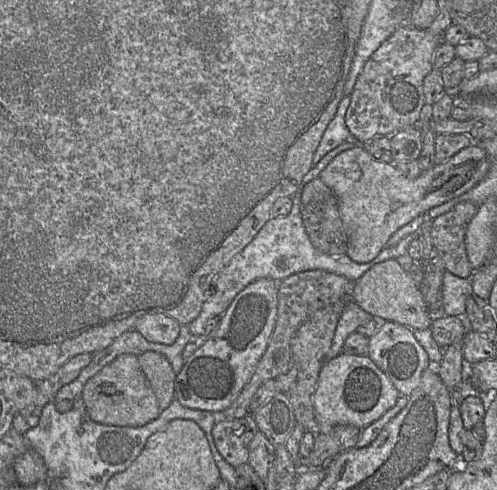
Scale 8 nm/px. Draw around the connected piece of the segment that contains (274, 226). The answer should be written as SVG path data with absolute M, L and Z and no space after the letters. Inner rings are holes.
M301 187L292 196L292 209L288 215L268 220L254 239L240 253L234 256L220 271L217 271L216 275L212 273L206 289L210 291L210 294L203 303L199 316L188 325L193 337L203 337L203 330L207 320L214 317L221 318L236 295L258 279L268 278L280 282L299 272L324 270L356 282L372 266L407 254L409 244L417 238L417 233L407 235L394 247L382 249L378 256L368 263L356 263L346 253L339 256L329 256L316 249L310 242L301 217L300 201ZM212 288L214 288L214 293L211 293Z

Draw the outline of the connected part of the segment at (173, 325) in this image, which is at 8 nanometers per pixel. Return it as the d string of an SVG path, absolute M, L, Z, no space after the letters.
M158 313L142 316L134 329L150 342L171 345L179 336L180 326L175 319Z

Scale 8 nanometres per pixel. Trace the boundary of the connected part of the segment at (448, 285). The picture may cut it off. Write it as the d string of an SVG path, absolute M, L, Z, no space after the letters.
M445 271L442 285L442 312L445 316L466 314L466 299L473 293L470 279Z

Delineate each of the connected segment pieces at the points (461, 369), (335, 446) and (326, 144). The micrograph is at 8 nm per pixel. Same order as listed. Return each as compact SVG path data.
M463 339L445 348L442 360L435 366L439 377L450 393L451 405L458 407L463 397L479 393L469 380L464 380L468 378L465 373L468 365L463 358L462 346Z
M316 420L314 425L316 426L307 431L315 437L308 462L311 467L324 467L342 451L355 447L362 431L346 424L335 425L330 430L319 430Z
M344 94L339 102L335 116L328 124L321 142L314 153L313 165L316 165L328 152L340 144L348 140L353 140L345 123L345 114L350 101L350 96Z

